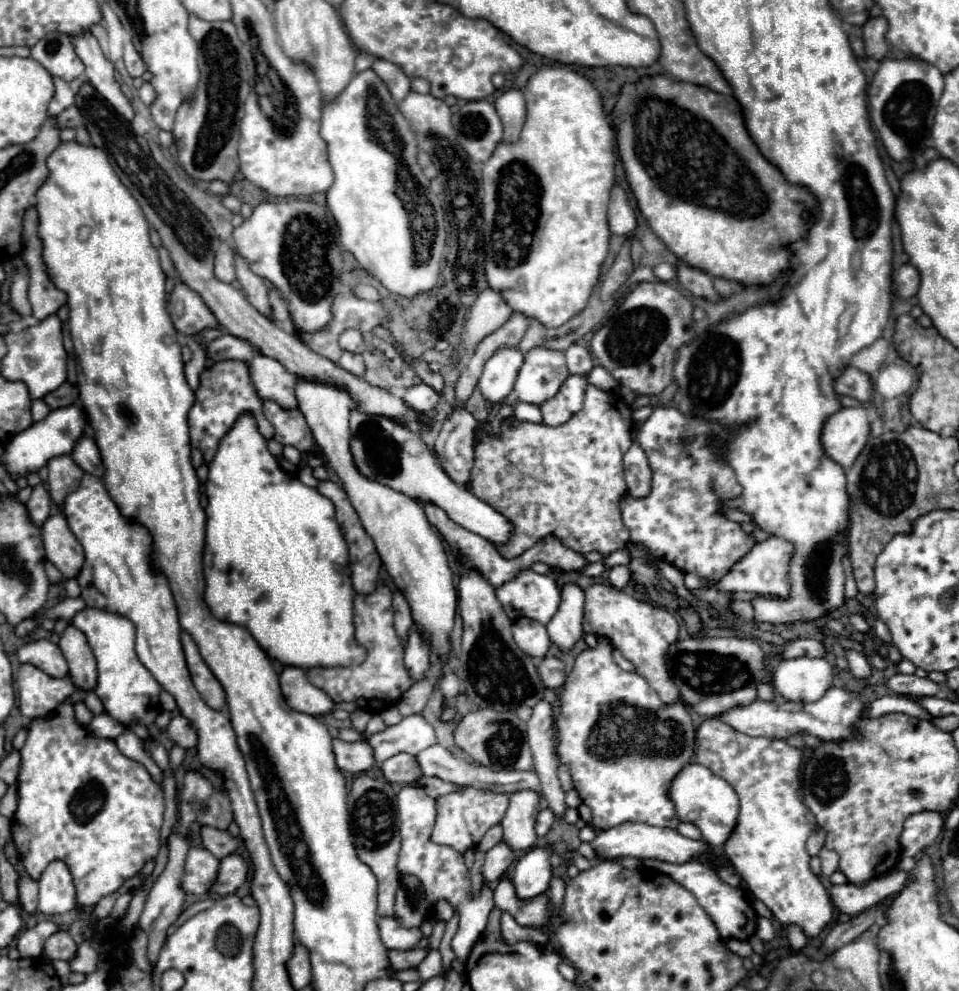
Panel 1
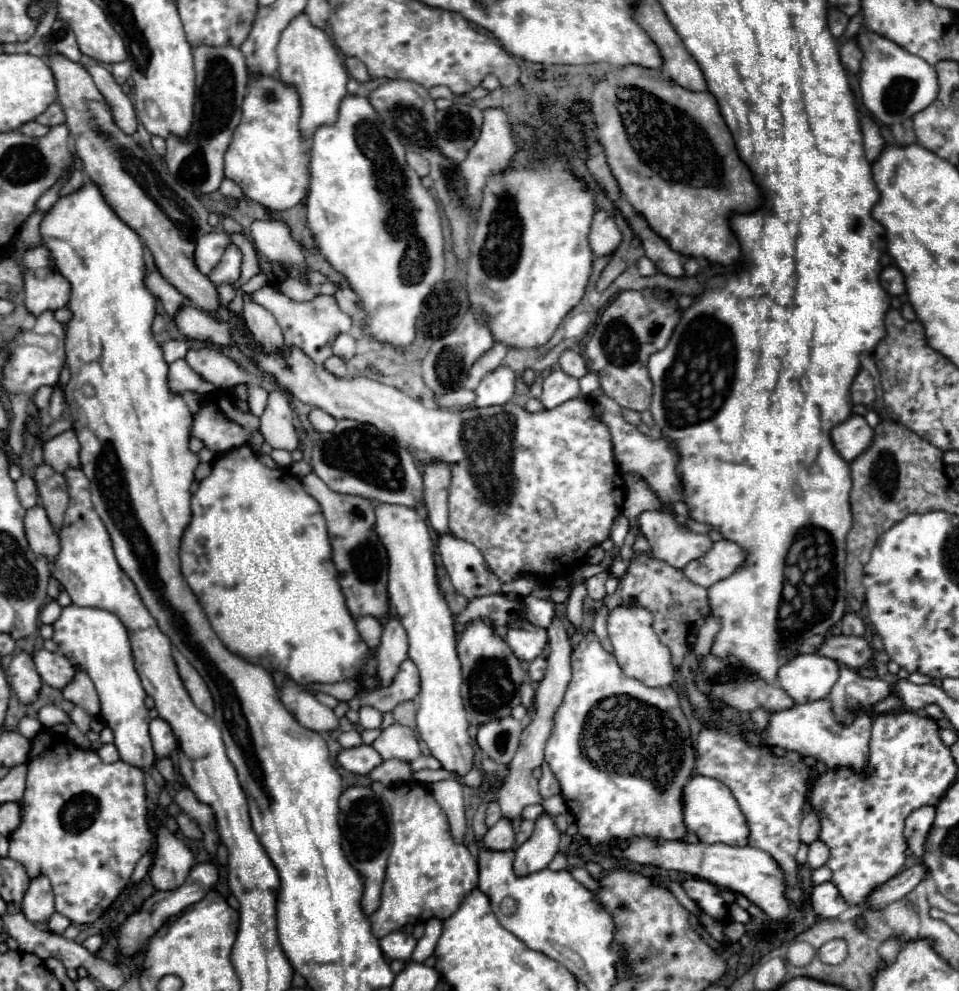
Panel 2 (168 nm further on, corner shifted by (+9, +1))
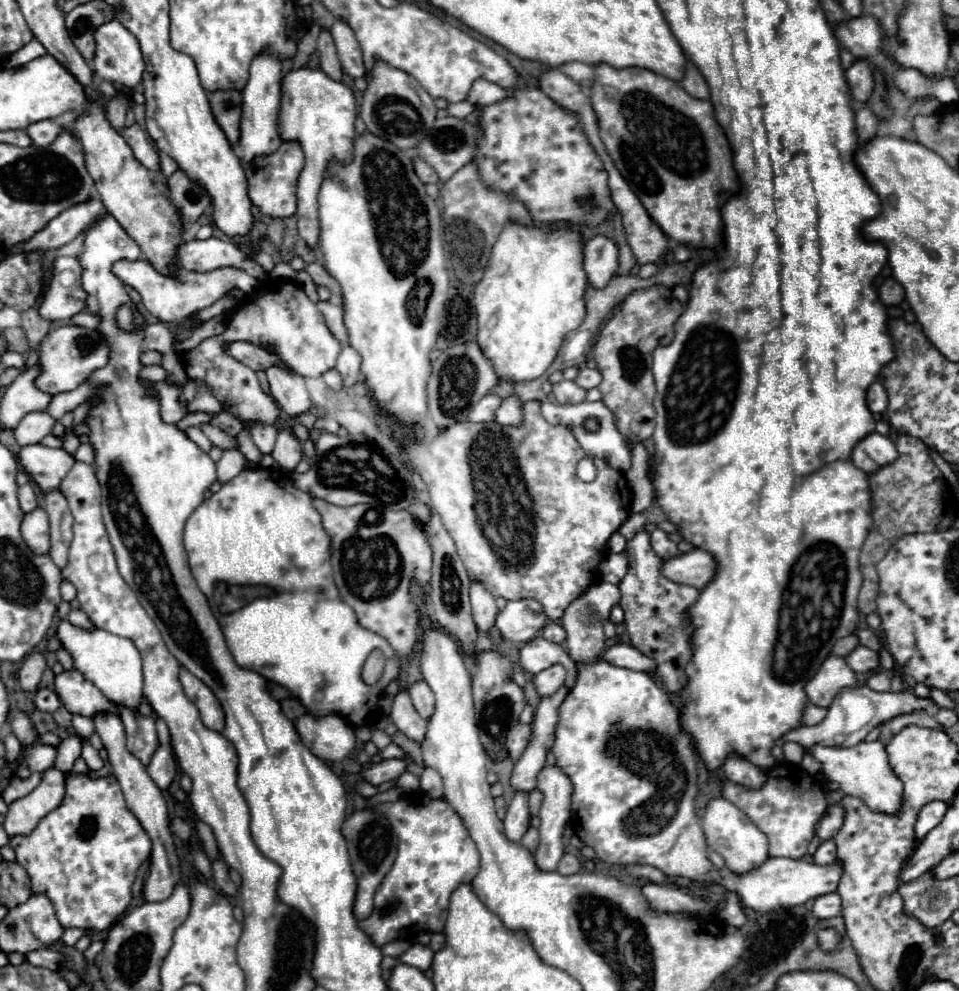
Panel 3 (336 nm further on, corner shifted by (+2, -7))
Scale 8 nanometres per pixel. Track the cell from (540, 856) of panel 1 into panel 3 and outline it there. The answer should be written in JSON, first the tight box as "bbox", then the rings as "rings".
{"bbox":[535,766,573,870],"rings":[[[545,766],[541,770],[541,776],[537,776],[537,790],[543,792],[543,804],[541,804],[541,812],[539,812],[541,844],[539,844],[539,850],[535,854],[535,862],[541,870],[557,870],[557,864],[563,856],[563,828],[565,828],[567,820],[571,818],[573,784],[571,784],[569,776],[565,776],[565,772],[561,772],[561,768]]]}

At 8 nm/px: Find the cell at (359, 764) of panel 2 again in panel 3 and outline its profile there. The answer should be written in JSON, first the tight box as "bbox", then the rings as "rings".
{"bbox":[363,758,407,786],"rings":[[[401,758],[383,760],[383,762],[379,762],[379,764],[371,764],[369,770],[363,774],[363,778],[365,778],[367,782],[371,782],[373,786],[379,786],[379,784],[397,780],[405,770],[407,770],[407,762],[401,760]]]}

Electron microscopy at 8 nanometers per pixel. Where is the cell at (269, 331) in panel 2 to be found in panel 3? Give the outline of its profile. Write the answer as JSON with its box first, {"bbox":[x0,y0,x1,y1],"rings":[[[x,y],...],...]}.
{"bbox":[267,366,311,418],"rings":[[[271,366],[267,370],[267,378],[271,384],[271,396],[273,400],[279,404],[279,408],[291,416],[297,418],[305,412],[309,412],[311,398],[309,392],[305,388],[305,380],[303,376],[287,370],[287,368],[279,368],[279,366]]]}

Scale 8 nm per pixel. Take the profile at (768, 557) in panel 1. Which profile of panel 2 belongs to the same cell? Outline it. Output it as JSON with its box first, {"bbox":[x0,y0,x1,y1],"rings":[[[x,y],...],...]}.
{"bbox":[684,540,746,588],"rings":[[[722,540],[722,542],[714,542],[714,546],[706,552],[706,556],[692,560],[684,568],[684,574],[694,584],[702,588],[710,588],[718,580],[724,580],[726,576],[742,568],[744,562],[746,562],[746,550],[734,542]]]}

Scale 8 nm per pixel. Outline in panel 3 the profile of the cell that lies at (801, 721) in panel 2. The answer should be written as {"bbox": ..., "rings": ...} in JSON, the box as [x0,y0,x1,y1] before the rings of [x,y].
{"bbox":[811,740,903,814],"rings":[[[879,740],[861,742],[851,748],[827,748],[827,746],[817,744],[811,748],[811,754],[815,760],[819,760],[823,764],[823,774],[829,780],[837,782],[845,794],[863,800],[873,812],[893,814],[893,812],[901,810],[903,784],[901,784],[901,780],[897,780],[895,772],[891,770],[885,746]]]}

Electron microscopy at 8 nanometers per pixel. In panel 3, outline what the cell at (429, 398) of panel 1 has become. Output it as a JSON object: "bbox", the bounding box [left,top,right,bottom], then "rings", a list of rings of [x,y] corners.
{"bbox":[469,394,501,422],"rings":[[[497,394],[485,396],[481,402],[477,402],[469,414],[471,422],[489,422],[495,418],[495,410],[501,406],[501,398]]]}

